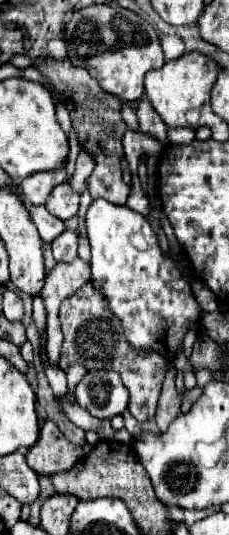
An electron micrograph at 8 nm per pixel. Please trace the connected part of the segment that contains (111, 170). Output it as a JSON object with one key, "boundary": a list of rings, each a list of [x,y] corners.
{"boundary":[[[37,57],[33,61],[33,67],[47,79],[51,95],[69,109],[79,147],[87,151],[95,161],[95,169],[89,177],[89,195],[93,199],[103,197],[109,203],[125,205],[129,197],[129,185],[125,185],[121,177],[121,161],[123,161],[121,139],[123,133],[127,131],[127,123],[121,117],[121,101],[115,95],[105,93],[99,87],[99,83],[89,75],[89,71],[71,65],[69,59]]]}

